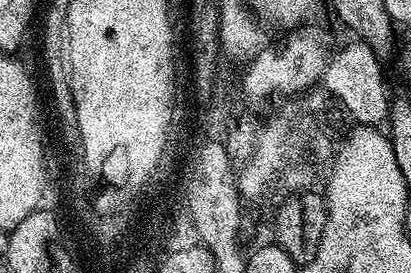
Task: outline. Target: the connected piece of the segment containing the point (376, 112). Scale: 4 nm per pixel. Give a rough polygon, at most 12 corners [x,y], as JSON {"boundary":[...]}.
{"boundary":[[354,38],[322,85],[357,125],[387,121],[381,57]]}

